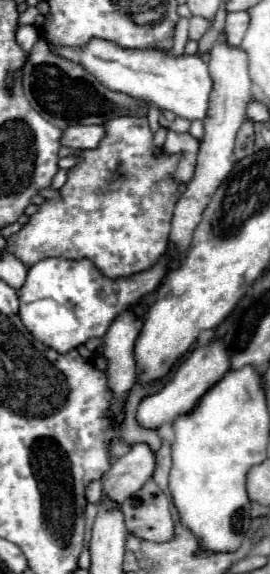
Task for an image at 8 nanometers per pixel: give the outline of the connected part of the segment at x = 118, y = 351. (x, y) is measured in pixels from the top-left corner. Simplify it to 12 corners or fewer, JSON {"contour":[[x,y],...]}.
{"contour":[[123,312],[103,336],[113,418],[137,380],[133,346],[143,320]]}

